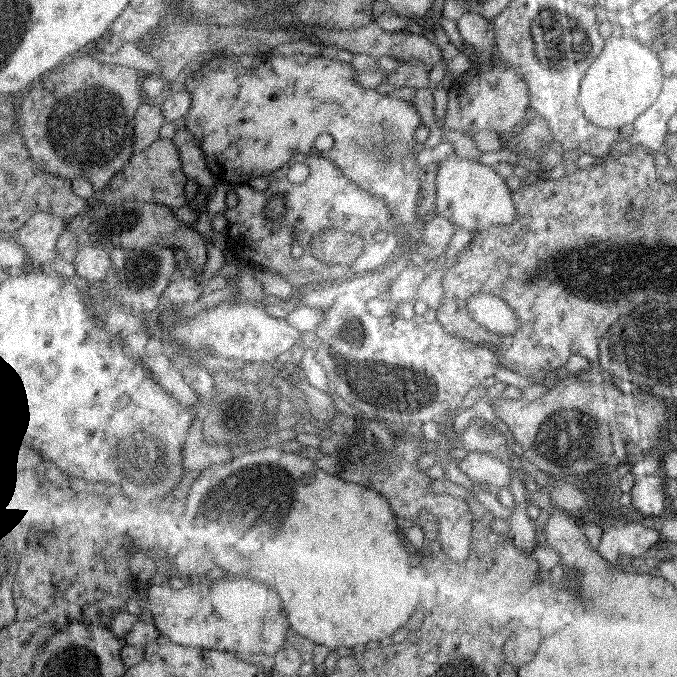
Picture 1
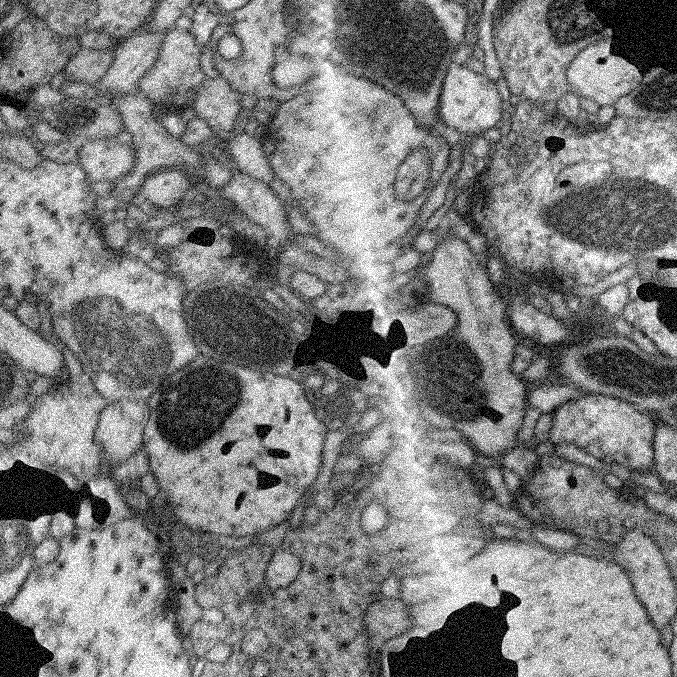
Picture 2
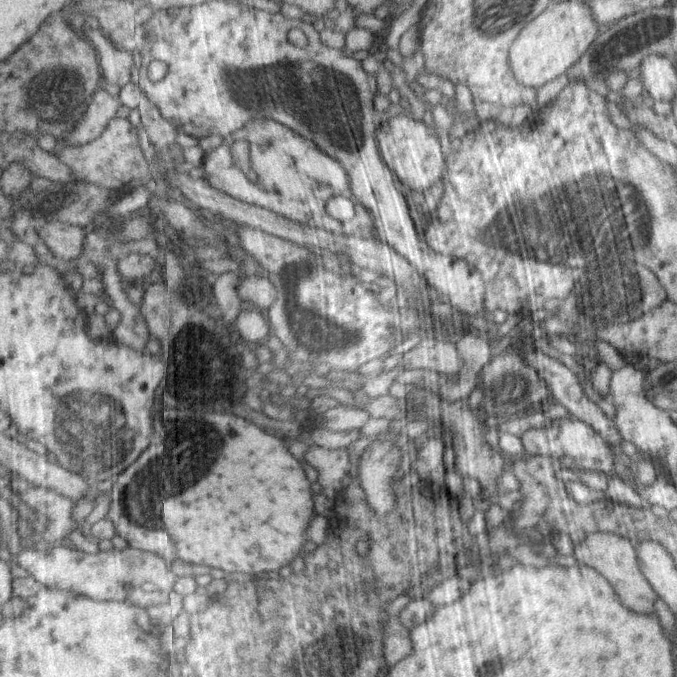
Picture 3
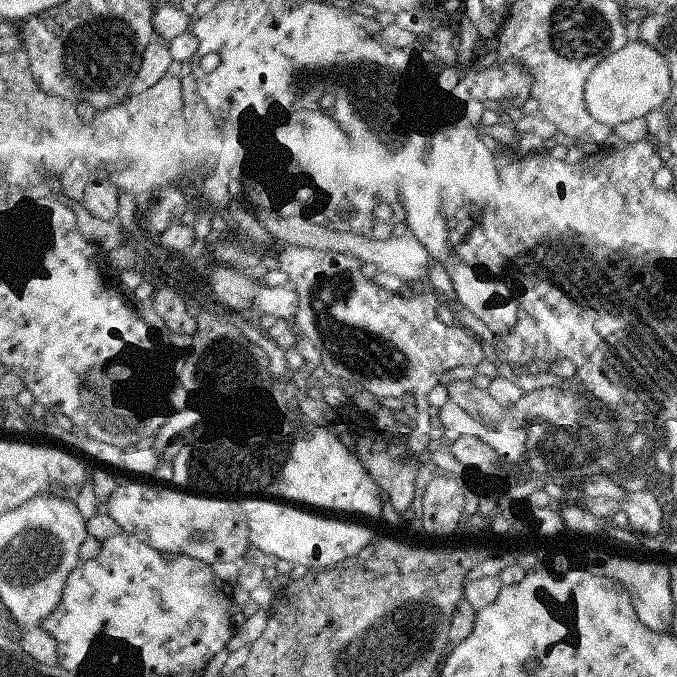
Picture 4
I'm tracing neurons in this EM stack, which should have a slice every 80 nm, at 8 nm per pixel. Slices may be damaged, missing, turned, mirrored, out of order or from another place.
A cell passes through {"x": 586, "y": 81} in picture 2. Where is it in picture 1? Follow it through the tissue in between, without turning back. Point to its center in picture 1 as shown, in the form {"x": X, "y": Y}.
{"x": 620, "y": 87}

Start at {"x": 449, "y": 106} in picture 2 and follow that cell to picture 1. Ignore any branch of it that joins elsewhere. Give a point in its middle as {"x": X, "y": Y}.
{"x": 472, "y": 196}

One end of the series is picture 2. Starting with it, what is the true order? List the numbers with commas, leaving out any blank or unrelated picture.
2, 3, 4, 1

